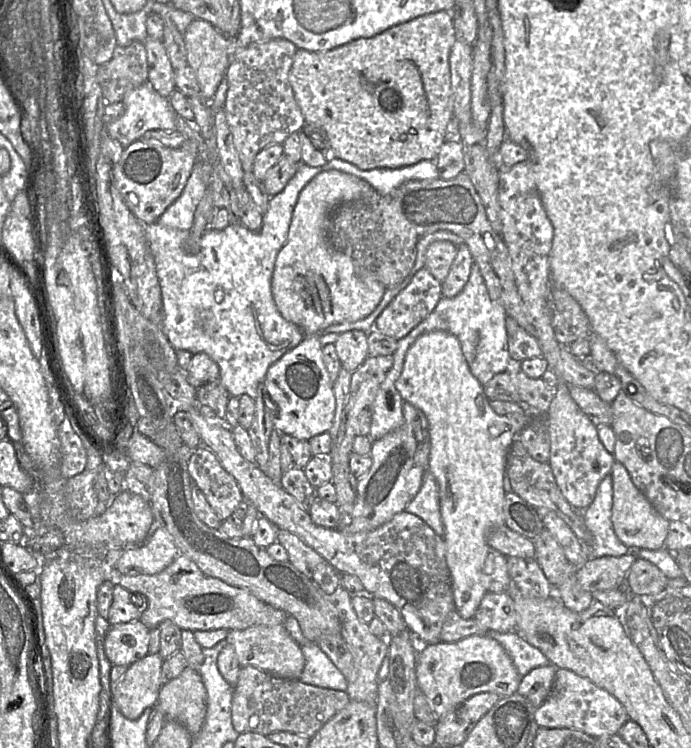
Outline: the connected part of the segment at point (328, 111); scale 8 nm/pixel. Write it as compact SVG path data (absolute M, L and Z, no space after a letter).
M449 11L428 13L395 25L371 38L356 39L329 51L310 52L304 49L297 49L289 71L289 82L292 86L296 103L302 111L305 121L320 126L325 130L335 158L337 157L350 162L361 170L374 168L396 169L416 164L421 160L435 160L441 146L449 137L453 117L449 56L455 39L456 30L454 28L452 14Z

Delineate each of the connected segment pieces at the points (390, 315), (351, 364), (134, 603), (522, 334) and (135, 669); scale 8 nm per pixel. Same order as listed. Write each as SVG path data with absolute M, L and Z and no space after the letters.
M423 267L381 312L372 330L399 340L432 313L441 297L442 282Z
M351 330L339 334L335 341L335 349L342 368L355 371L368 358L368 333Z
M114 585L107 620L111 625L139 620L147 606L148 601L143 594L132 593L120 585Z
M511 316L505 320L508 351L514 364L524 359L543 356L538 340L523 329Z
M158 652L147 654L129 665L126 673L116 684L111 684L112 700L126 718L135 720L141 716L146 708L156 704L159 690L162 687L160 673L163 662L164 659Z

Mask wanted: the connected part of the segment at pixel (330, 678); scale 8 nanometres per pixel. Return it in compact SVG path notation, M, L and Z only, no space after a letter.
M314 641L301 646L305 666L300 681L322 688L346 691L348 681Z

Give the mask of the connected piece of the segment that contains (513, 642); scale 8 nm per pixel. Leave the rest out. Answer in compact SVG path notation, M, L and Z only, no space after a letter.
M491 630L485 636L496 640L502 645L521 677L527 675L534 668L551 664L538 648L529 644L516 631L500 633Z

